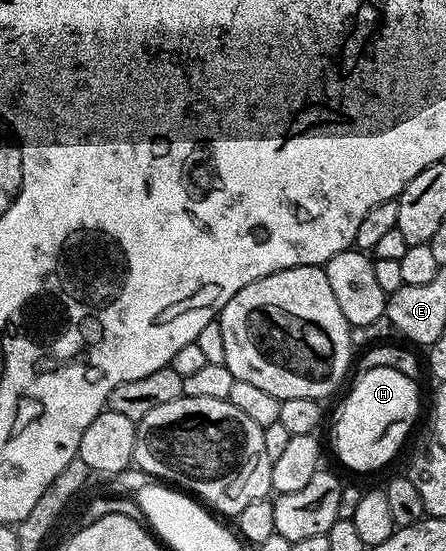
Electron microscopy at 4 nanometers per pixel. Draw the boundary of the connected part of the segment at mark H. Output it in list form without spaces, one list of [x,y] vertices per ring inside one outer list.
[[[367,369],[358,376],[333,416],[333,452],[343,467],[353,472],[373,472],[391,463],[404,446],[417,420],[421,396],[417,393],[418,381],[399,374],[399,370]]]

